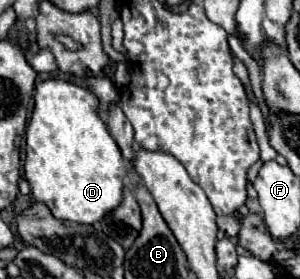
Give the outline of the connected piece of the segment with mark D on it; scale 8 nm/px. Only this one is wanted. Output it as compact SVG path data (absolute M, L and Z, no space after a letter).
M49 78L35 88L35 108L27 126L25 138L25 178L31 186L31 194L37 202L55 206L55 218L75 224L99 222L107 212L115 210L123 196L123 178L127 176L127 160L123 158L117 142L111 138L107 124L101 118L97 96L79 84Z

